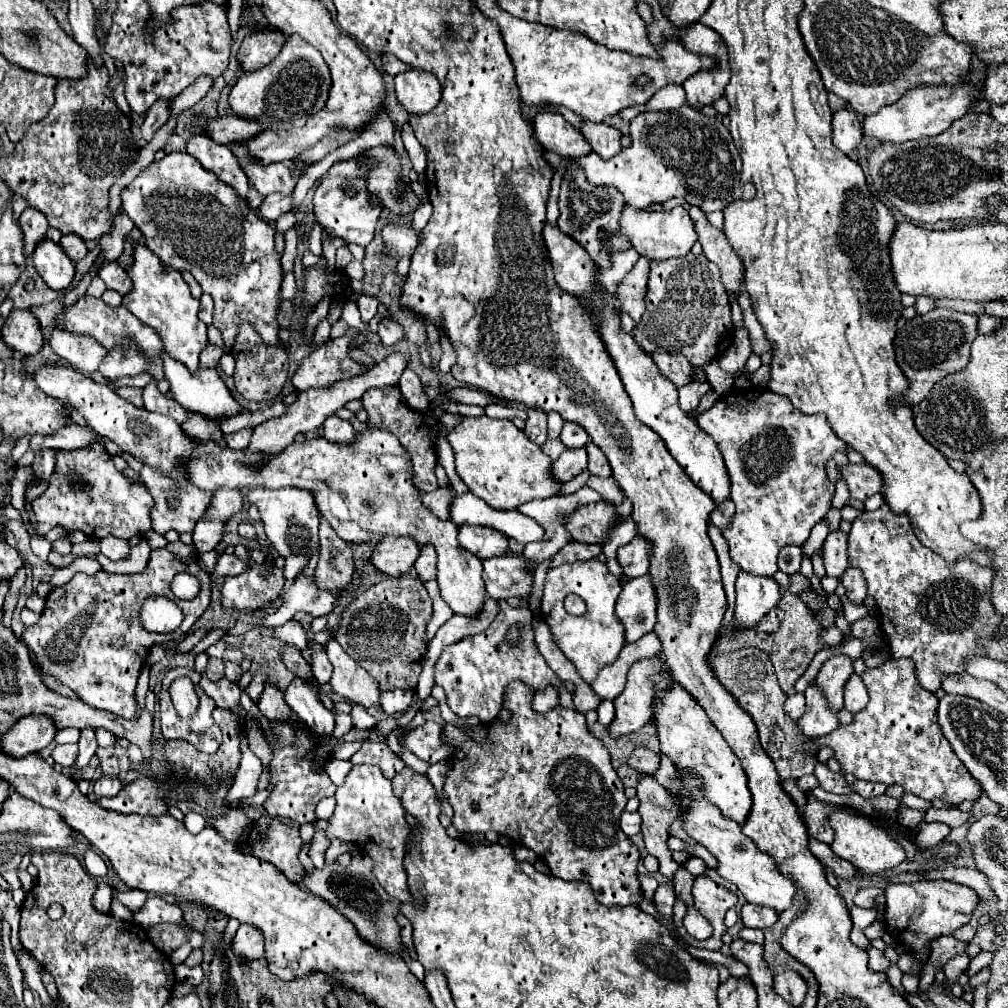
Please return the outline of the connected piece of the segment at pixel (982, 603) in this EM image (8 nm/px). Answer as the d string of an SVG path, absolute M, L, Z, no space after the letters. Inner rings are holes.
M882 504L878 510L874 512L864 512L860 518L854 520L854 526L848 534L848 560L850 560L850 566L856 566L862 570L862 576L868 584L868 594L876 598L876 606L882 614L882 620L880 622L880 628L886 636L886 642L890 646L890 652L892 652L892 658L910 658L916 662L916 676L920 678L920 686L924 686L926 690L930 692L936 692L940 688L940 680L942 676L946 674L962 674L964 668L962 668L962 662L966 656L972 656L972 654L984 654L984 650L980 650L976 638L988 638L988 636L994 636L998 630L1000 630L1000 624L1002 624L1002 616L998 614L996 616L996 608L992 606L990 602L990 586L992 586L992 580L994 580L994 570L992 568L984 568L984 566L978 566L976 562L972 560L960 560L960 562L944 562L944 558L940 558L940 554L932 554L932 550L928 550L918 538L916 534L912 534L912 526L908 522L908 518L904 516L896 516L888 510L886 504Z

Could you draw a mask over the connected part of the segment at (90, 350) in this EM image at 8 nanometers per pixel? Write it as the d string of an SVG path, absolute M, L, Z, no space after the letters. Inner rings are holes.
M56 328L50 336L50 348L64 358L68 350L68 364L80 370L82 374L90 376L92 372L98 370L100 362L104 360L106 352L104 346L100 346L92 336L82 336L76 332L66 332L62 328Z

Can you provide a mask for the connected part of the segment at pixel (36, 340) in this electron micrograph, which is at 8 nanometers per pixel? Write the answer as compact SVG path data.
M12 310L2 328L2 340L16 352L24 356L34 356L40 352L44 340L40 324L30 310Z

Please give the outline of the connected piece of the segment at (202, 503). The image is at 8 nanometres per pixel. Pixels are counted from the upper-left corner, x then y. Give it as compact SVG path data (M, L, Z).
M144 466L142 472L140 472L140 478L142 482L148 486L150 494L154 496L154 508L152 508L152 526L156 532L160 534L166 534L168 530L176 530L176 532L192 532L196 522L200 520L200 516L204 514L204 510L208 508L210 504L210 498L212 498L212 492L204 492L200 490L198 486L194 486L188 476L184 474L184 470L176 468L172 470L170 474L160 474L158 470L150 468L150 466Z

